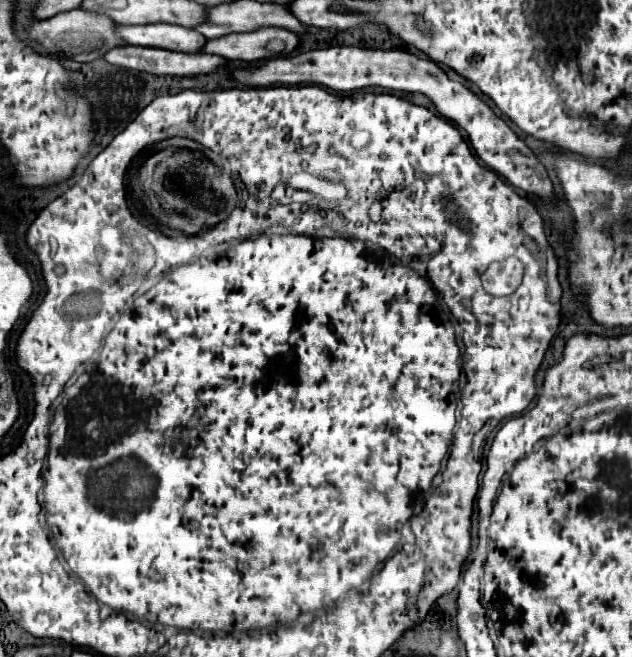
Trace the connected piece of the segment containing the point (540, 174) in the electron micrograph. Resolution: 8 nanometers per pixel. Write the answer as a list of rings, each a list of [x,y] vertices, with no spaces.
[[[332,46],[322,50],[312,50],[296,56],[278,56],[268,60],[264,66],[252,72],[236,72],[236,80],[248,86],[272,86],[272,84],[318,84],[330,90],[348,92],[368,86],[378,86],[386,90],[400,92],[422,92],[438,108],[438,112],[468,132],[468,138],[480,156],[480,160],[494,172],[504,176],[512,186],[540,196],[546,204],[554,204],[554,188],[548,178],[546,168],[534,156],[534,152],[514,134],[514,130],[498,118],[488,104],[484,104],[474,92],[470,92],[460,82],[454,82],[446,72],[432,60],[408,54],[404,50],[372,50],[356,46]]]

